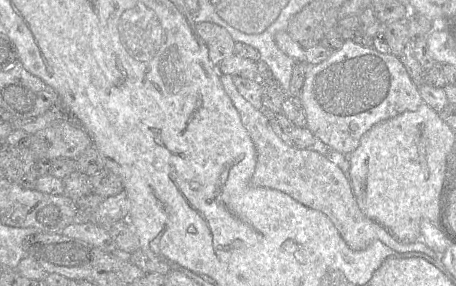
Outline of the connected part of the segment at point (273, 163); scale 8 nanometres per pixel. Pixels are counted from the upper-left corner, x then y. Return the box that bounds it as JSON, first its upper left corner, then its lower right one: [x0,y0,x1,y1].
[220,73,440,260]

